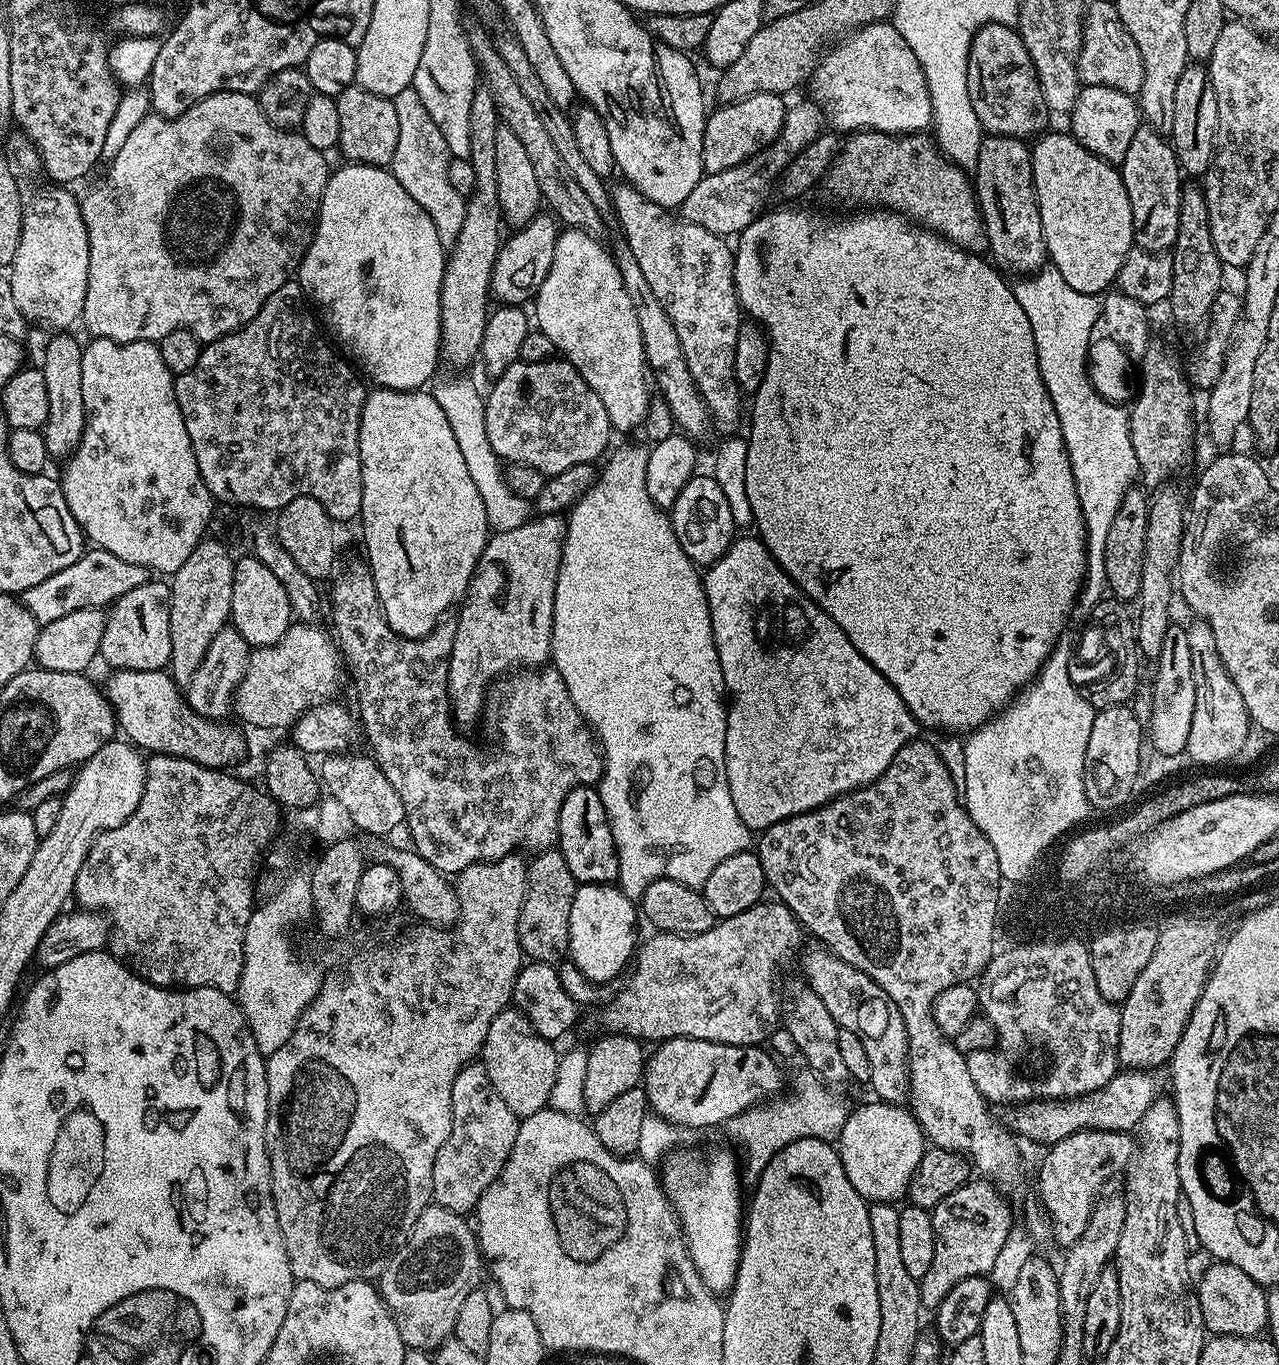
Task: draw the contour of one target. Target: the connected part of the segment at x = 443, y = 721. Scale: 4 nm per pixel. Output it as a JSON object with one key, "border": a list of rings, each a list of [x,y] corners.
{"border":[[[360,566],[356,568],[353,572],[344,572],[340,577],[337,575],[335,579],[331,581],[332,584],[332,628],[331,631],[334,633],[334,638],[338,643],[338,647],[342,653],[343,659],[352,667],[352,676],[356,679],[356,692],[360,695],[360,712],[358,708],[358,720],[362,725],[362,736],[368,744],[372,747],[371,755],[376,761],[376,765],[382,770],[382,774],[386,774],[386,778],[390,782],[390,786],[394,786],[394,790],[398,790],[398,798],[402,798],[402,806],[404,807],[404,824],[408,832],[412,835],[411,847],[416,851],[419,856],[426,858],[426,862],[430,862],[430,866],[434,866],[442,874],[458,874],[462,870],[466,870],[466,866],[474,866],[475,864],[481,864],[482,862],[490,862],[491,860],[501,860],[504,856],[513,855],[517,850],[524,850],[520,848],[529,848],[529,853],[535,854],[537,852],[542,852],[551,849],[553,845],[557,843],[560,839],[558,834],[558,818],[560,817],[560,811],[562,810],[562,802],[566,802],[566,794],[570,794],[572,788],[583,788],[585,786],[592,786],[599,781],[600,775],[604,772],[604,762],[602,759],[602,753],[594,743],[594,732],[593,729],[588,727],[588,721],[585,720],[584,715],[578,710],[578,706],[574,706],[574,698],[570,698],[570,690],[566,690],[566,682],[562,682],[562,674],[558,674],[558,670],[555,666],[544,666],[539,670],[524,670],[519,674],[513,675],[511,678],[513,680],[505,679],[503,683],[499,685],[500,697],[496,700],[496,749],[493,750],[489,756],[483,756],[474,745],[468,740],[463,740],[456,731],[458,731],[457,725],[454,723],[452,718],[452,710],[450,707],[450,701],[448,698],[448,659],[450,658],[450,650],[454,646],[454,630],[456,629],[455,623],[452,622],[441,622],[436,625],[436,629],[430,633],[429,636],[423,636],[421,640],[407,640],[404,636],[399,636],[394,630],[390,630],[390,626],[386,622],[384,617],[384,611],[380,605],[380,599],[376,593],[376,587],[372,581],[372,574],[368,571],[367,567]]]}

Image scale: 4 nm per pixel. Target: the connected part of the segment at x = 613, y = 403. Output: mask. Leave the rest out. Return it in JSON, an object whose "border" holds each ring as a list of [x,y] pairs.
{"border":[[[565,227],[561,231],[554,248],[550,274],[546,274],[546,282],[542,282],[534,297],[534,324],[538,331],[550,338],[550,342],[554,342],[557,353],[562,354],[563,359],[576,367],[590,390],[594,390],[594,394],[602,398],[602,406],[606,406],[606,414],[613,429],[617,433],[632,432],[648,416],[650,369],[644,359],[642,330],[638,330],[634,302],[630,302],[630,294],[626,294],[626,286],[622,282],[615,255],[611,251],[607,252],[596,239],[593,233],[586,232],[583,228]]]}

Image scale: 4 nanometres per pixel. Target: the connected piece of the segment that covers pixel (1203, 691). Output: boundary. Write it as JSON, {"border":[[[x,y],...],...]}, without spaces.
{"border":[[[1203,622],[1195,623],[1187,625],[1190,658],[1194,658],[1194,722],[1190,722],[1186,756],[1196,764],[1224,764],[1234,759],[1248,740],[1248,711],[1226,666],[1222,666],[1210,626]]]}

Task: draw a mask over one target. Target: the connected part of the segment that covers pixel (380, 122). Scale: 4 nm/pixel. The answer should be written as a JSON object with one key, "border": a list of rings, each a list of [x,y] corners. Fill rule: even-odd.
{"border":[[[357,83],[342,90],[342,94],[334,99],[342,126],[342,130],[338,130],[338,152],[344,155],[343,159],[353,164],[391,165],[394,146],[398,146],[398,113],[394,110],[392,100],[361,88]]]}

